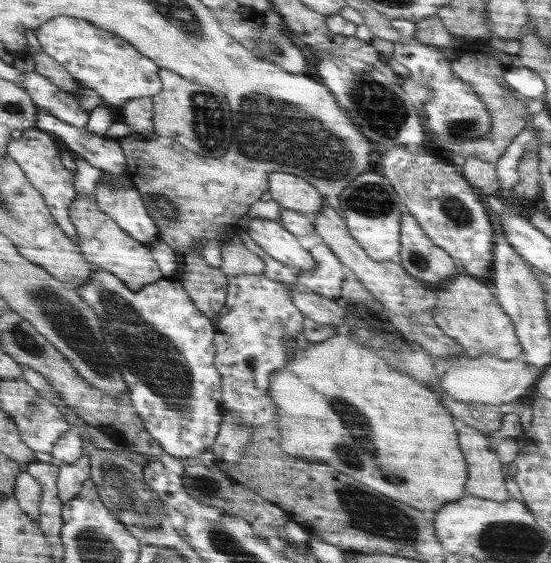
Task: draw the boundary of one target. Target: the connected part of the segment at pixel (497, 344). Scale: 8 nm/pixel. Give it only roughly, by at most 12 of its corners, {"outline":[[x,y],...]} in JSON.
{"outline":[[460,271],[435,289],[435,324],[467,356],[516,360],[514,322]]}

